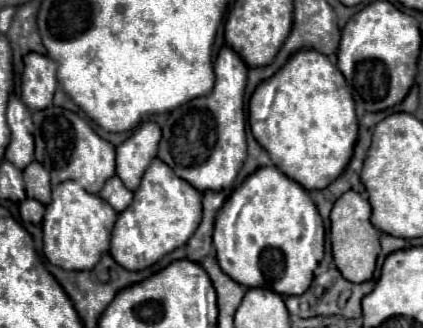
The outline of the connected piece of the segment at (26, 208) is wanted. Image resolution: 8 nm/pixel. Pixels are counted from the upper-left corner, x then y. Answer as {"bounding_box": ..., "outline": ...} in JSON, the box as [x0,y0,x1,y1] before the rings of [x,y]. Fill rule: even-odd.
{"bounding_box":[19,199,45,225],"outline":[[[25,199],[21,205],[19,205],[19,215],[25,223],[33,223],[33,225],[39,225],[43,221],[43,215],[45,215],[45,207],[37,201],[37,199]]]}

